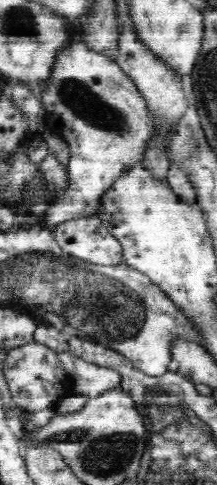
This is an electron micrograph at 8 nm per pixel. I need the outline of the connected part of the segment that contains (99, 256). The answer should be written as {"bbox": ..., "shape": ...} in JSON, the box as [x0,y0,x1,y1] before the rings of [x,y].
{"bbox":[53,214,124,266],"shape":[[[98,214],[69,218],[53,229],[60,248],[74,256],[102,266],[122,266],[124,247],[110,234]]]}

